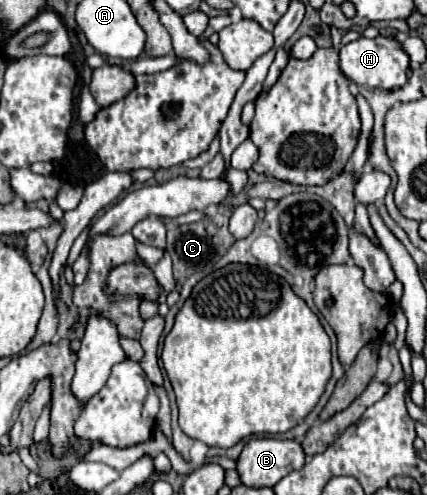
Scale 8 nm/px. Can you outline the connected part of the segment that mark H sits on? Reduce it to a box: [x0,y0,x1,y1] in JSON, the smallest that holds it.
[340,36,410,90]

